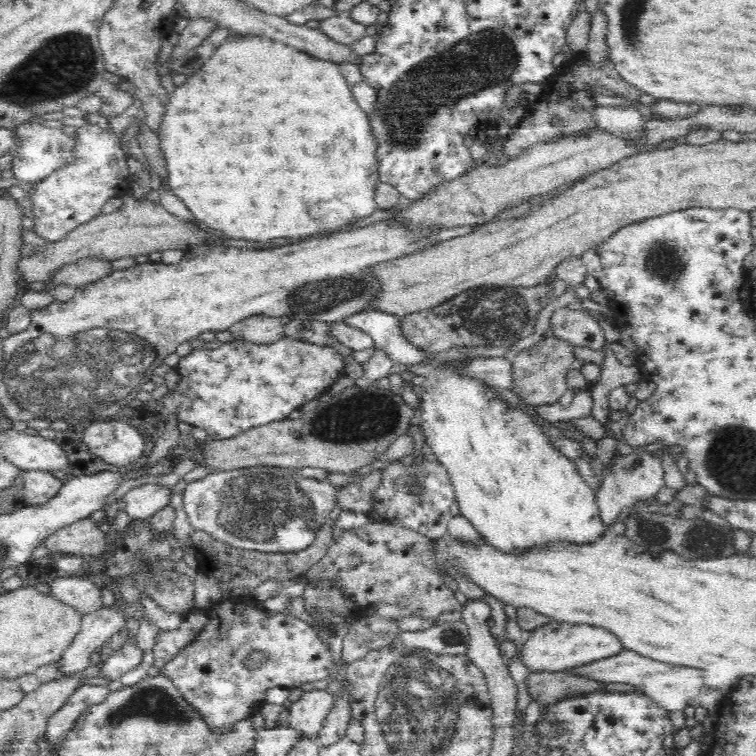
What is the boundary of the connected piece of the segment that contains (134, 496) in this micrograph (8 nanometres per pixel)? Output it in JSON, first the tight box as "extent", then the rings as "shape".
{"extent":[122,484,170,523],"shape":[[[154,484],[132,488],[122,498],[128,519],[131,523],[149,522],[156,512],[169,506],[170,491],[167,487]]]}

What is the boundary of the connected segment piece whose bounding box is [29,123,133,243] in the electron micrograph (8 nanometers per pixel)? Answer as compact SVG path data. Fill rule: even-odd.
M91 123L78 126L72 141L72 160L60 165L43 182L36 183L33 190L29 214L34 217L34 232L49 243L60 242L80 226L96 220L110 198L124 198L130 194L133 181L126 142L112 126Z

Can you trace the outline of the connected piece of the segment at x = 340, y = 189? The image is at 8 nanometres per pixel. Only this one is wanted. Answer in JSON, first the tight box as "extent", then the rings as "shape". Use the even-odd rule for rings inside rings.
{"extent":[162,34,380,242],"shape":[[[232,34],[216,50],[210,62],[194,76],[188,78],[188,84],[178,88],[172,96],[172,106],[164,120],[162,146],[168,158],[168,173],[172,192],[181,198],[186,206],[206,224],[224,231],[233,240],[250,240],[250,242],[265,242],[274,238],[290,238],[304,240],[318,234],[328,234],[342,230],[346,226],[354,226],[362,218],[374,216],[378,210],[376,190],[380,184],[379,141],[370,124],[369,114],[357,103],[352,87],[340,71],[340,65],[327,60],[312,57],[303,51],[298,51],[287,43],[272,40],[266,36],[250,36],[250,40],[230,42]]]}

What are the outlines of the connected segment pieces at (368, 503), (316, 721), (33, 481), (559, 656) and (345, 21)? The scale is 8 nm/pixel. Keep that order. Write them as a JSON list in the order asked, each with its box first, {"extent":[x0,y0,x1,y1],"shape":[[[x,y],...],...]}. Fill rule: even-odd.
[{"extent":[338,468,384,517],"shape":[[[374,468],[371,474],[338,490],[338,510],[368,517],[375,510],[375,494],[384,485],[384,474]]]},{"extent":[285,689,334,740],"shape":[[[327,689],[307,691],[292,703],[285,723],[304,732],[304,736],[313,740],[323,727],[324,717],[334,701],[334,696]]]},{"extent":[24,470,64,506],"shape":[[[30,470],[24,472],[26,506],[43,506],[56,498],[64,483],[50,472]]]},{"extent":[521,621,624,672],"shape":[[[553,621],[533,632],[530,640],[523,645],[521,658],[530,670],[560,672],[571,666],[616,656],[624,649],[620,638],[602,626]]]},{"extent":[320,13,367,45],"shape":[[[338,13],[321,22],[320,30],[333,42],[340,45],[354,45],[367,38],[366,26],[355,22],[350,16]]]}]

